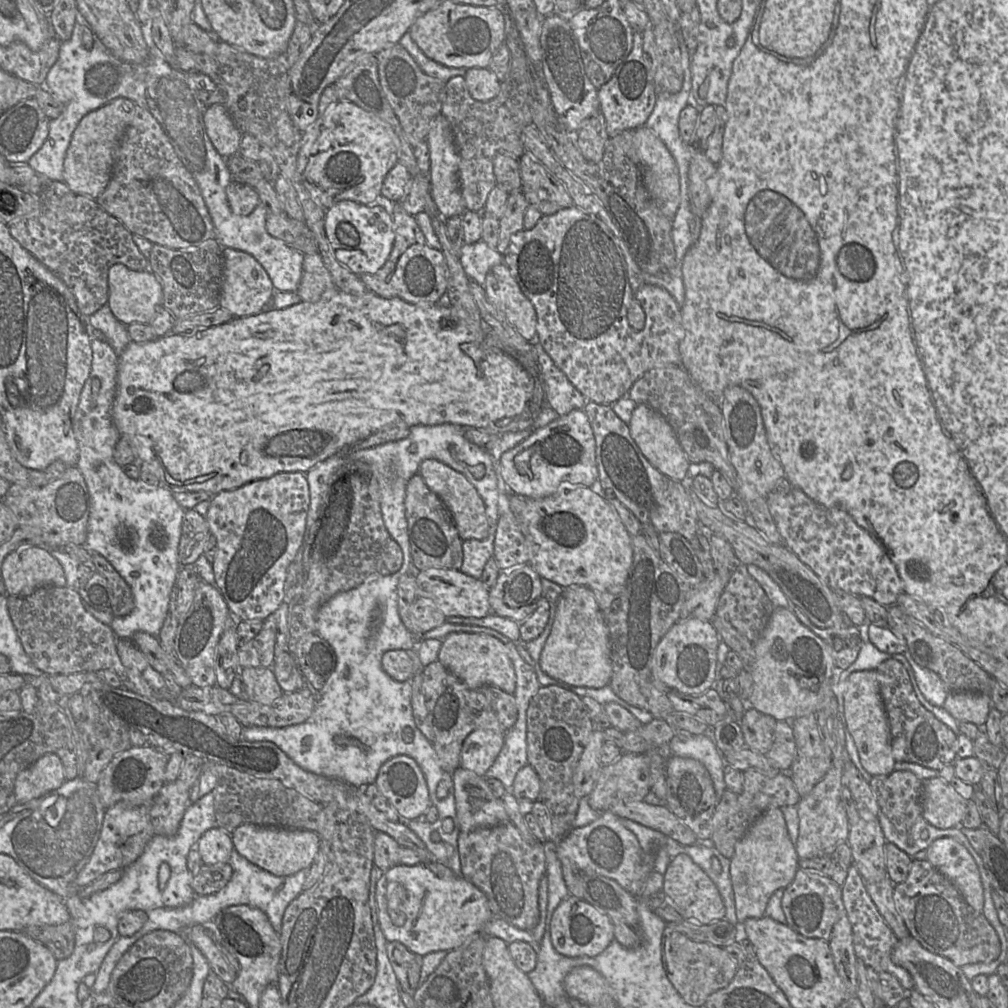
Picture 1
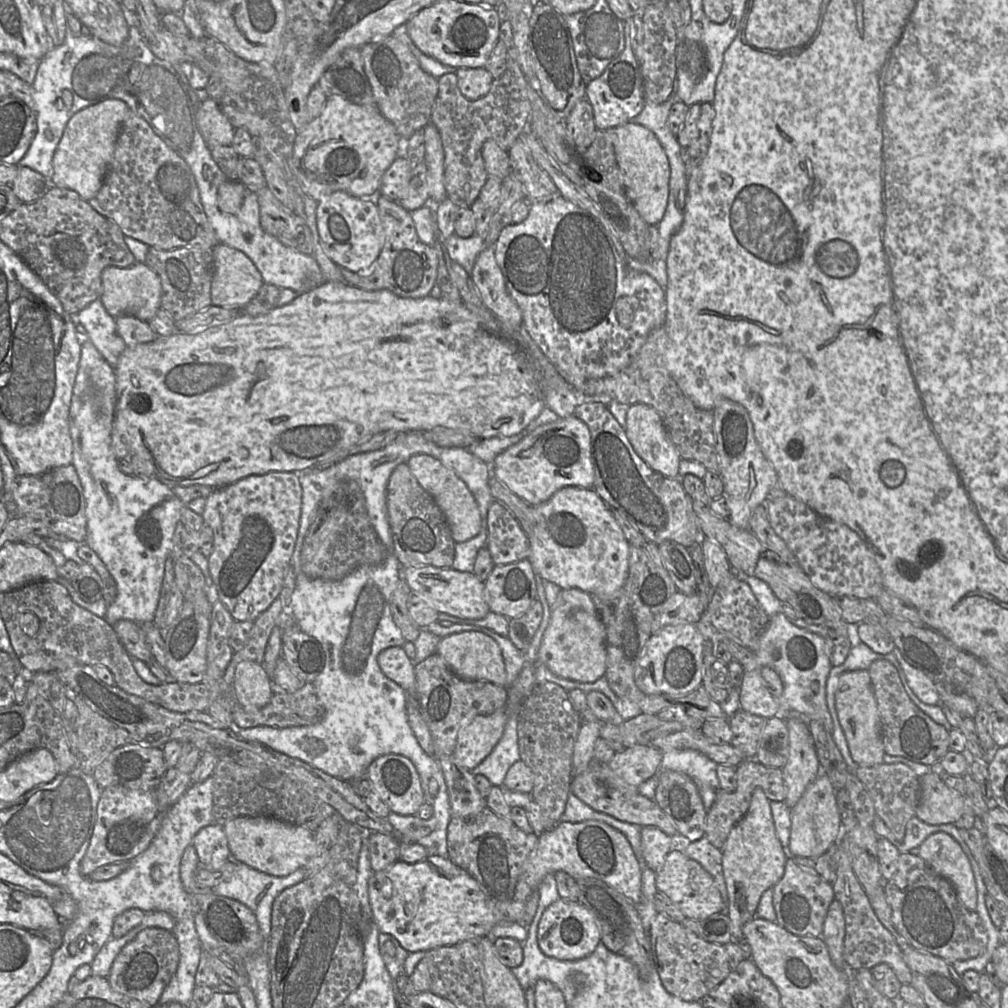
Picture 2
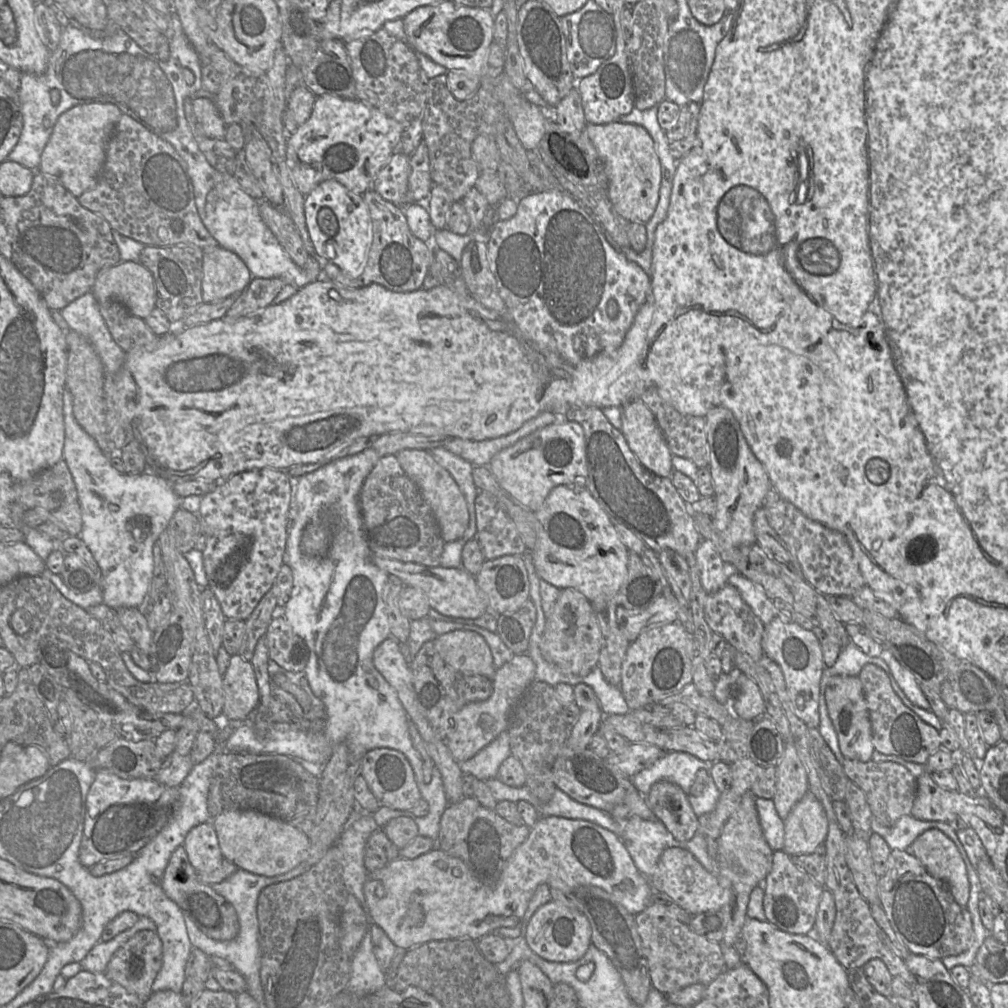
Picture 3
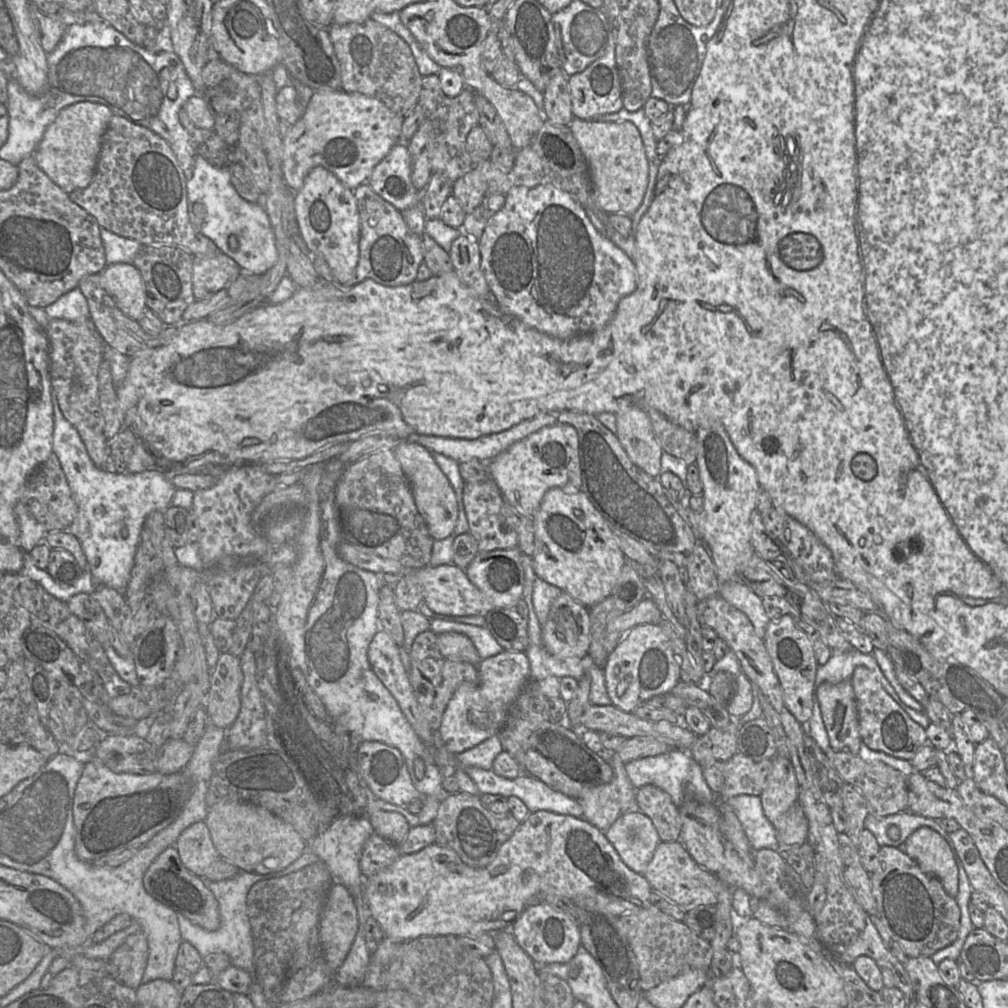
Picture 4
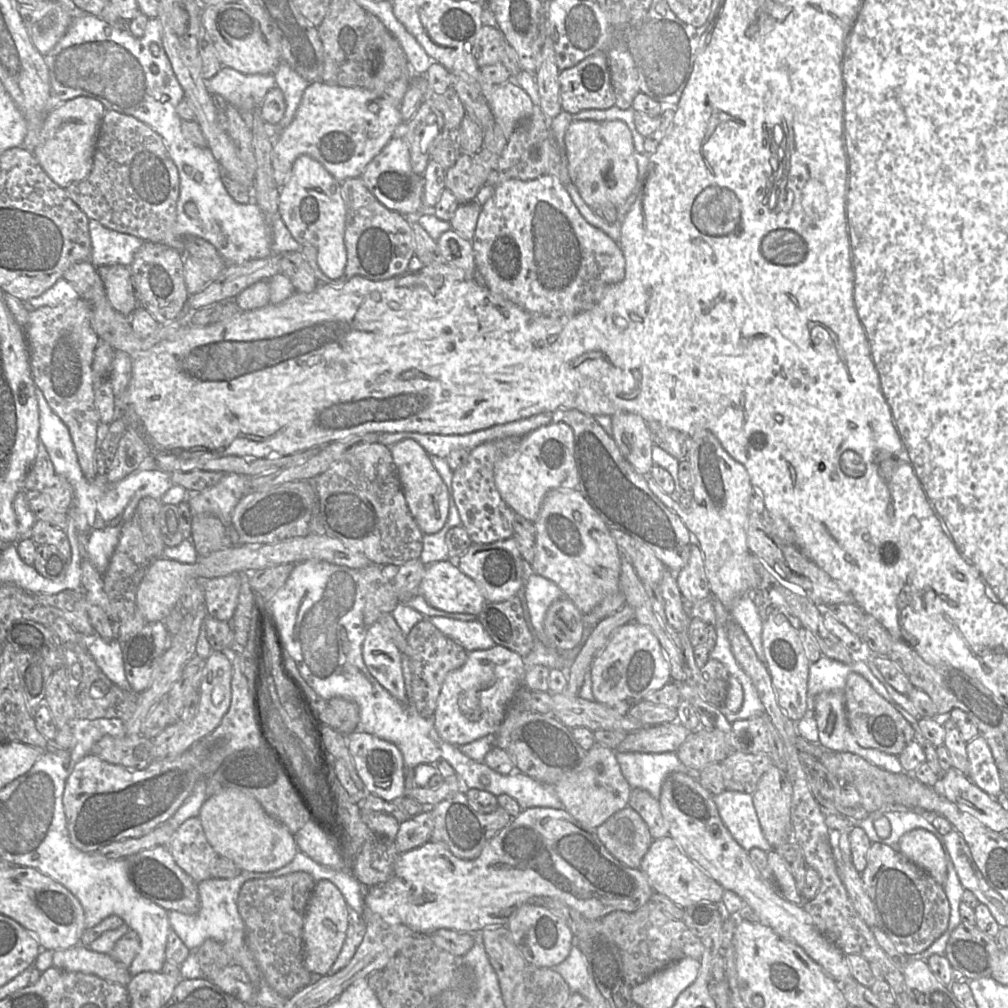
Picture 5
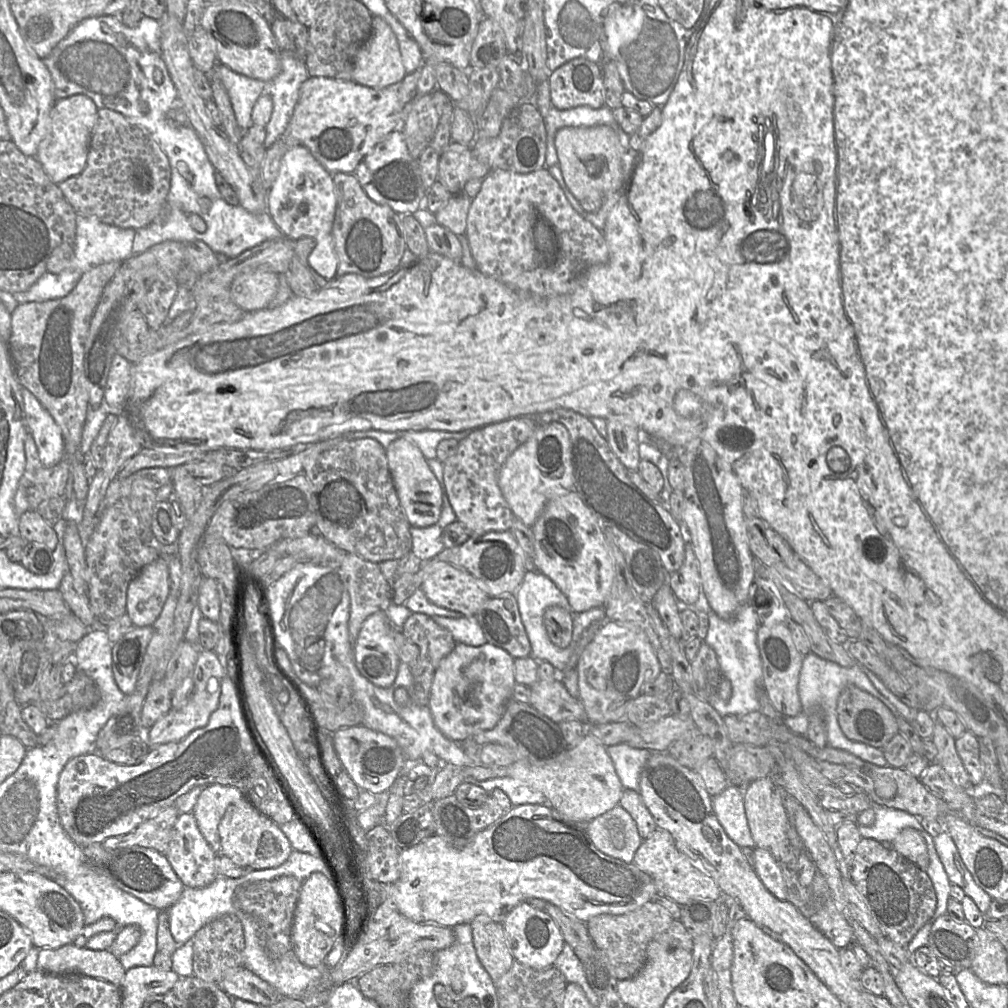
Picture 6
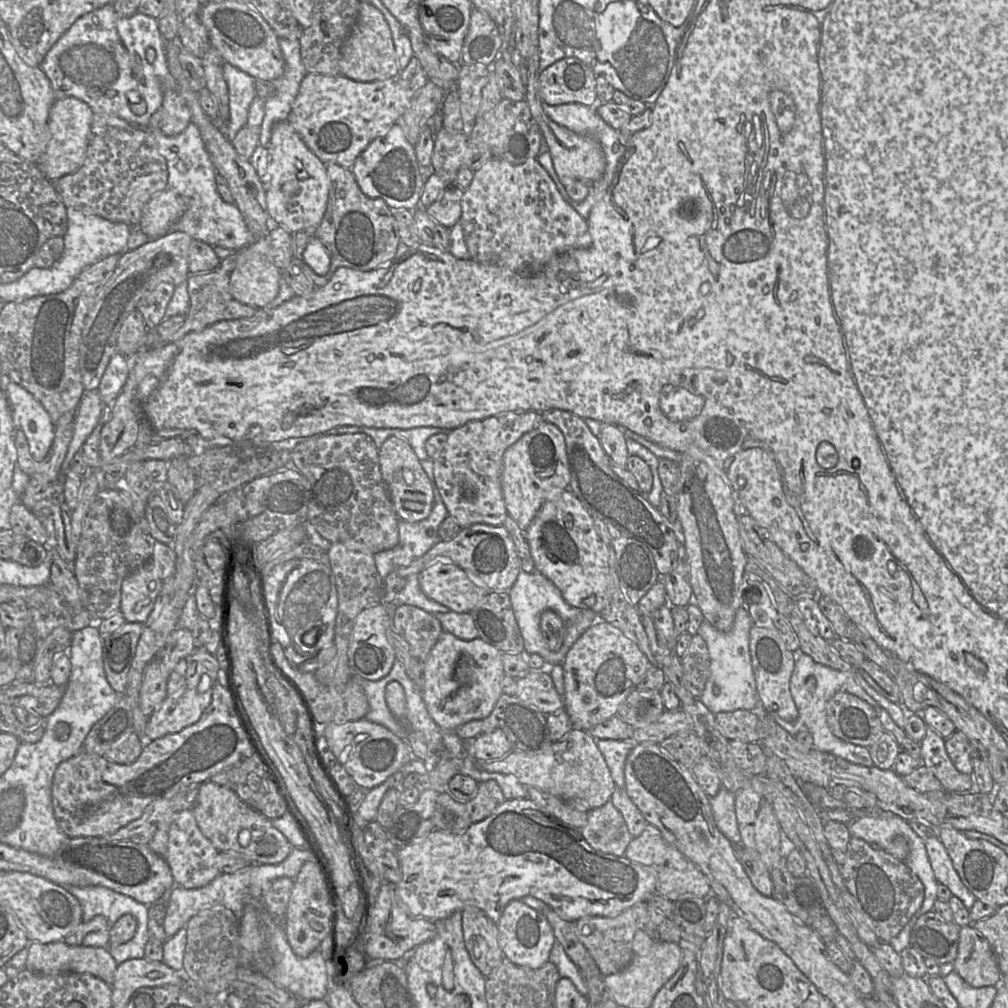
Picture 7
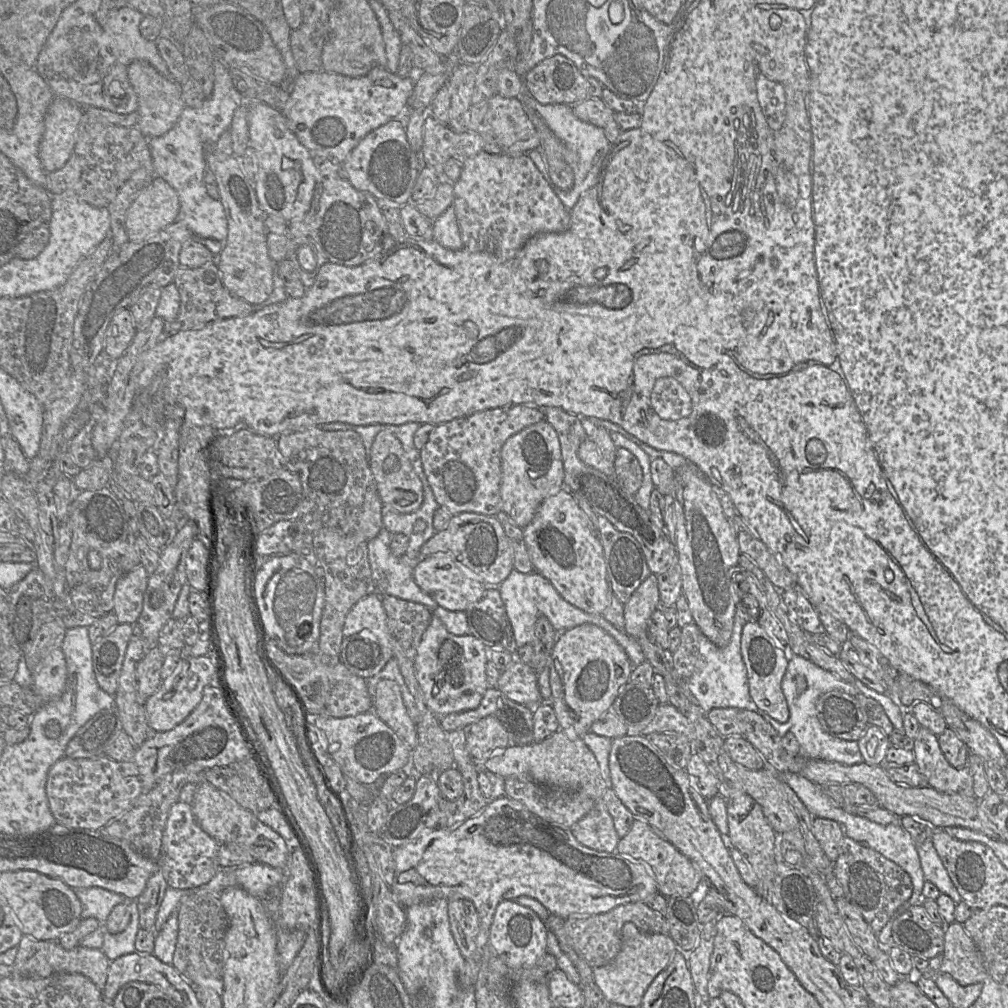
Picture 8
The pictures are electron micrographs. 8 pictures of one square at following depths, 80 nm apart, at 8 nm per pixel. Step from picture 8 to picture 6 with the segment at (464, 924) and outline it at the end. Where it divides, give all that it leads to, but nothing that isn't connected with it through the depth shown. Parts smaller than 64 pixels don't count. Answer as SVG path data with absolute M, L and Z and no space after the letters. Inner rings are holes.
M485 914L476 916L469 924L477 957L496 982L515 961L508 948L504 926Z

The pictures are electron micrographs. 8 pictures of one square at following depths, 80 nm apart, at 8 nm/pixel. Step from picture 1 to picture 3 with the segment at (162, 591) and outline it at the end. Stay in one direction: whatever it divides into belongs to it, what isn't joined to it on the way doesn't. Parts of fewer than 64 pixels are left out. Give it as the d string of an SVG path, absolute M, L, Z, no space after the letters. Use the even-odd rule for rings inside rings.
M92 292L75 299L61 311L52 310L52 317L63 330L68 331L70 327L90 342L106 375L119 372L126 354L111 336ZM65 389L63 395L65 441L63 460L73 477L82 515L80 539L98 563L102 577L103 603L113 610L139 608L147 599L154 570L153 548L160 534L167 529L175 511L180 508L180 497L165 478L147 471L141 474L118 472L110 463L96 441L80 426L73 415L73 397Z

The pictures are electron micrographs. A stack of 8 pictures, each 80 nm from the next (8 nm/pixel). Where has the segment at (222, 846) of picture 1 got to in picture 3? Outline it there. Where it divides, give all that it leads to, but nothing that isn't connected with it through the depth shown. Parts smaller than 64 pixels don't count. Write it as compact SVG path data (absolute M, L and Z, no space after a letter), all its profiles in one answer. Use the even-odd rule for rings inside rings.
M211 821L193 827L187 834L182 846L197 873L210 872L224 860Z

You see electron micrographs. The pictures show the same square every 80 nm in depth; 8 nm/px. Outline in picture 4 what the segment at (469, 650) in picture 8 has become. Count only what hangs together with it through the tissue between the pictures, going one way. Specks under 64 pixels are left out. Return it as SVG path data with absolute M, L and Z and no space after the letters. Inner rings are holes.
M503 650L481 659L477 665L479 685L462 684L450 699L438 729L438 734L452 754L458 755L486 739L498 735L509 709L530 679L530 663L525 652Z

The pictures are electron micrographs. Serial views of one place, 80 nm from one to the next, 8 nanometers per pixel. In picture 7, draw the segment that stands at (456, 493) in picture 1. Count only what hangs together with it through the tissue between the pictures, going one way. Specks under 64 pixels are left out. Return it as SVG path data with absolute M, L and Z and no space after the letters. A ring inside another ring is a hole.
M388 437L379 448L379 464L399 519L419 522L427 518L434 504L434 484L422 468L419 458L409 443L399 437Z

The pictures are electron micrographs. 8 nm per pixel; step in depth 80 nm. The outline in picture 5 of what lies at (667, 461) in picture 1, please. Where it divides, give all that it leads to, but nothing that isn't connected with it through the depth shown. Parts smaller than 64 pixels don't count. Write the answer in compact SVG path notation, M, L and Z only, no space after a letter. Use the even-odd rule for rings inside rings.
M622 412L611 416L612 438L626 460L641 474L649 475L654 466L649 424L638 414Z

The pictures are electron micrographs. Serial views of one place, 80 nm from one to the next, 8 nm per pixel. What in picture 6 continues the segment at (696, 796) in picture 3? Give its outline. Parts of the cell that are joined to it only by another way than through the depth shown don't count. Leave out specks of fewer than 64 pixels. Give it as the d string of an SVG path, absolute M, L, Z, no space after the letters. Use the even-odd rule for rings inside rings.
M626 743L608 746L606 749L623 787L638 791L641 771L653 752Z

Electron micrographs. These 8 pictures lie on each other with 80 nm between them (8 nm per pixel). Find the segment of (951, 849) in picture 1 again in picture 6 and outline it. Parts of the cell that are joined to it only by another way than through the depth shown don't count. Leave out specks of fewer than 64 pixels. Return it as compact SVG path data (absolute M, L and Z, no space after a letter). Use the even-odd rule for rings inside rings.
M904 829L892 841L891 849L926 871L930 860L925 837L920 831Z

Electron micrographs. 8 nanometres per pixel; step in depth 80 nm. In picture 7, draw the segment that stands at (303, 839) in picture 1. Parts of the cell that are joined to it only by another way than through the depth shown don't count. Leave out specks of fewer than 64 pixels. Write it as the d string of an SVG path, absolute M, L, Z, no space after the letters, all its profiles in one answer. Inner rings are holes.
M207 781L198 786L198 796L192 807L201 832L221 851L242 854L251 864L279 864L293 847L276 829L271 820L244 803L227 787Z

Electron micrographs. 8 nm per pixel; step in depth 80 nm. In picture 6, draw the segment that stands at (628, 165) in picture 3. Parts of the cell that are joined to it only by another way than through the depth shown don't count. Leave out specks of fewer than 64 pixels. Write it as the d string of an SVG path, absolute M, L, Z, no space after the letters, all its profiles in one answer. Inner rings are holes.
M605 125L593 127L563 127L556 132L555 148L558 166L567 187L577 200L593 193L616 195L623 182L623 155L625 149L615 130Z

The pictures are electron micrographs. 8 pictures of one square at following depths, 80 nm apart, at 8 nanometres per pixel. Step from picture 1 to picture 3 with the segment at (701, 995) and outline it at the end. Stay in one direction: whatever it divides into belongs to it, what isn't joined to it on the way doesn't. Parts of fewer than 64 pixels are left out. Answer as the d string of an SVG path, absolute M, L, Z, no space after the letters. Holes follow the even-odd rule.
M651 903L643 911L635 915L635 921L636 921L637 931L641 938L643 952L647 958L647 964L648 964L648 970L649 970L649 976L651 979L652 988L655 988L661 993L666 995L681 990L693 984L702 984L704 986L707 986L713 980L715 980L724 970L730 970L730 969L725 969L720 943L709 941L704 937L696 934L687 924L684 924L678 921L675 917L673 917L662 905Z

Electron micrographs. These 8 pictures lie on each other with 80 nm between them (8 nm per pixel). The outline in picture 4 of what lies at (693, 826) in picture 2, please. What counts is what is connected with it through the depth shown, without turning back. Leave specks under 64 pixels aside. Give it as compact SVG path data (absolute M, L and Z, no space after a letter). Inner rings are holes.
M646 785L636 789L638 809L653 822L661 841L678 841L681 830L679 806L676 805L670 794L654 785Z

